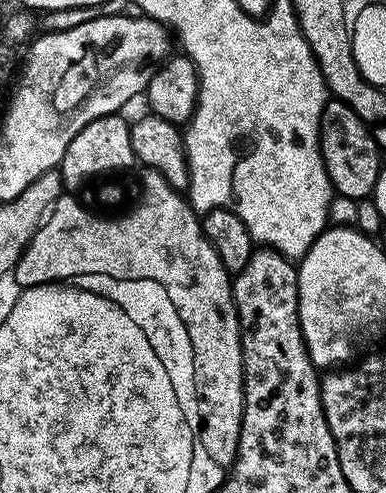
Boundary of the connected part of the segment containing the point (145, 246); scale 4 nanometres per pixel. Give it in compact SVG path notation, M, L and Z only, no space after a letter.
M145 170L143 174L140 204L129 215L123 215L121 219L103 219L97 215L91 215L80 204L79 198L75 194L61 194L60 200L54 204L44 222L34 233L34 237L28 243L28 248L20 254L20 259L17 261L20 265L19 279L24 283L39 283L41 280L52 278L80 279L80 283L84 283L84 287L100 287L104 285L107 279L121 279L124 275L137 275L137 277L156 275L156 279L160 279L160 283L164 283L164 287L168 287L168 295L172 295L172 299L176 299L176 307L180 307L180 315L184 315L184 319L188 319L188 327L192 327L192 339L196 339L196 363L200 363L200 391L204 391L204 443L207 444L208 451L216 456L216 461L231 465L236 459L236 450L238 449L240 430L242 429L242 413L244 412L244 354L242 353L242 341L240 340L240 322L232 296L232 279L228 270L222 265L214 245L210 245L210 241L205 237L201 220L198 218L197 212L192 210L191 202L181 192L170 186L166 177L162 177L162 173Z

